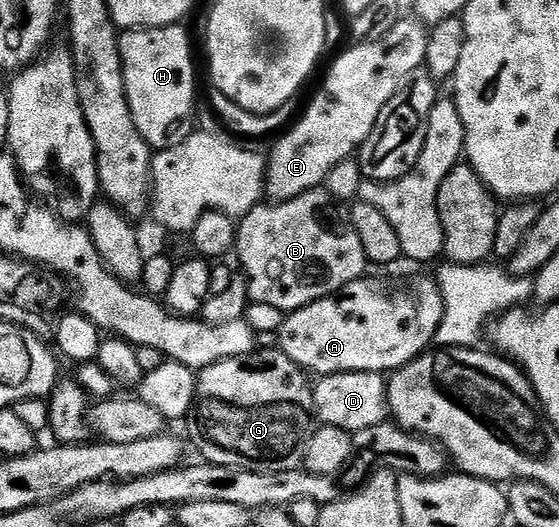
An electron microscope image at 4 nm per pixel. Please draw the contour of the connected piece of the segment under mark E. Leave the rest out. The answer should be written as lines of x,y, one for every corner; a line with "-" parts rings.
400,18
397,26
393,26
393,30
385,34
385,38
368,44
355,44
332,62
319,93
311,100
311,105
308,108
306,105
302,115
278,137
280,140
276,142
271,156
269,152
265,192
272,201
292,200
306,192
316,191
326,181
329,170
333,170
337,162
352,159
362,148
365,138
373,134
373,126
377,126
377,114
381,114
381,106
385,106
385,102
389,102
389,98
393,98
393,94
397,94
424,67
428,29
418,19
410,19

